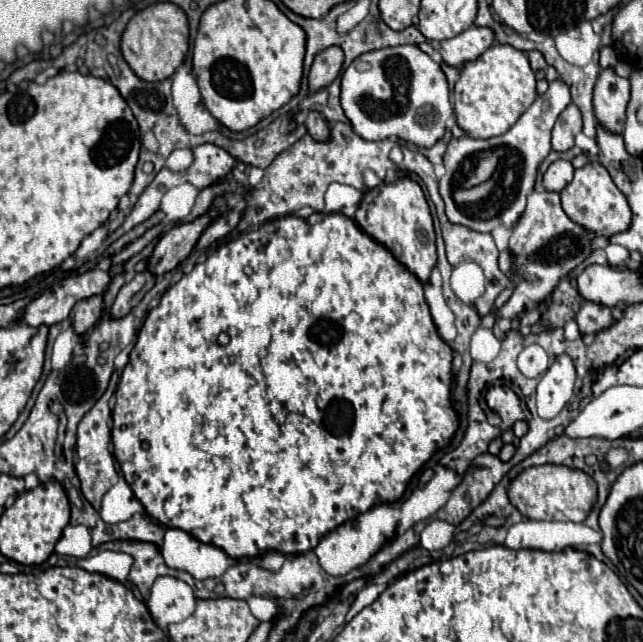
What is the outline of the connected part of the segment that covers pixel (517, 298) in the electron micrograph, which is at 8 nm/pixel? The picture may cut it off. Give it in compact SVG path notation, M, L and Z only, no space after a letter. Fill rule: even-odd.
M533 191L527 197L525 213L521 215L519 223L511 231L507 251L515 257L513 275L511 275L513 295L501 309L497 309L497 317L517 319L517 317L523 317L525 311L533 311L543 301L547 301L555 291L555 287L561 283L561 279L569 277L569 273L593 253L595 237L597 235L593 231L589 231L587 227L581 227L579 223L573 223L565 215L559 193Z

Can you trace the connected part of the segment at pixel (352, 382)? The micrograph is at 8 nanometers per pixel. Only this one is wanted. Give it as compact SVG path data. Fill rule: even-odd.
M313 213L309 217L307 225L303 219L287 215L283 219L275 219L269 223L263 223L257 231L245 233L235 241L229 241L225 247L221 247L219 251L215 251L213 255L209 255L203 263L197 263L193 267L193 271L189 275L183 275L179 283L171 285L165 295L161 297L159 305L153 307L147 317L145 323L137 335L137 341L129 353L129 363L125 365L117 391L115 391L115 407L113 407L113 429L111 429L111 441L113 441L113 455L121 467L121 473L125 477L125 481L129 483L129 487L133 489L135 497L141 501L141 505L145 507L145 511L159 521L163 527L173 527L173 529L181 529L187 531L189 535L193 535L197 541L201 543L209 543L215 545L219 549L223 549L231 559L253 559L259 557L267 551L277 551L283 555L297 555L297 553L305 553L311 551L319 539L323 535L327 535L329 531L333 531L335 527L339 527L341 523L347 523L349 519L355 519L357 515L381 505L381 503L391 503L395 499L399 499L407 487L407 483L411 481L411 477L421 469L421 465L437 451L443 449L449 439L453 437L455 429L457 429L457 415L451 409L451 361L453 361L453 351L447 343L441 341L441 337L437 335L437 329L433 325L429 307L425 303L423 297L423 285L421 281L405 267L401 265L389 249L385 249L381 243L377 243L375 239L371 239L369 235L365 235L365 231L361 231L361 227L357 227L357 223L345 215L339 213ZM245 267L251 267L251 275L245 273ZM219 333L227 333L229 335L229 343L225 347L217 345L217 337Z

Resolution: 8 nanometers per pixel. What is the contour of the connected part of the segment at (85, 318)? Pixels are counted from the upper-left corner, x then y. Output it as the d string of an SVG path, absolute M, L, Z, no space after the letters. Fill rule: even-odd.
M93 295L89 299L81 299L73 307L73 329L79 335L89 333L103 315L103 297Z

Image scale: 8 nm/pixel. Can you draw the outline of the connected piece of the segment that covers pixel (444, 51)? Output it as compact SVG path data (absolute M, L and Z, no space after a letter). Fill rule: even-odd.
M473 25L463 33L459 33L457 37L441 41L441 47L437 49L437 53L441 61L447 63L449 67L461 69L465 63L475 61L491 45L493 45L493 31Z

